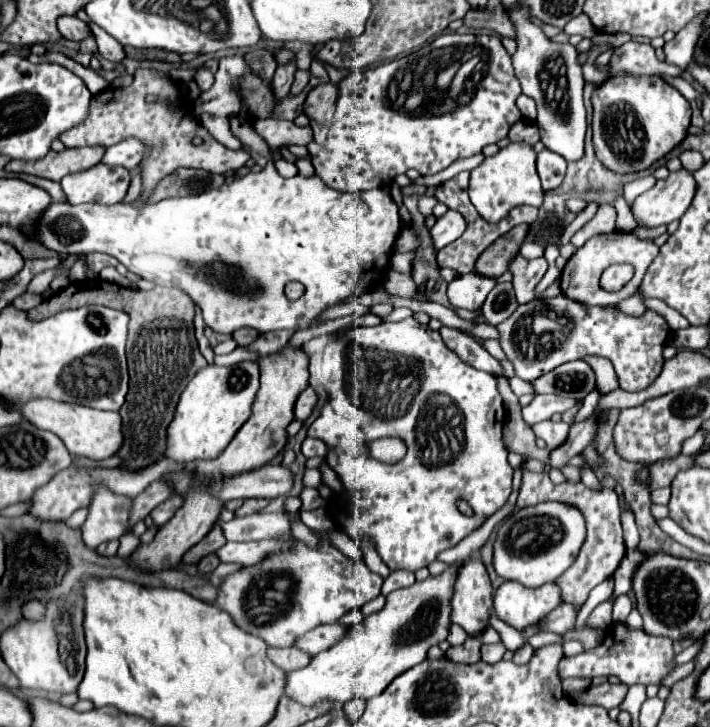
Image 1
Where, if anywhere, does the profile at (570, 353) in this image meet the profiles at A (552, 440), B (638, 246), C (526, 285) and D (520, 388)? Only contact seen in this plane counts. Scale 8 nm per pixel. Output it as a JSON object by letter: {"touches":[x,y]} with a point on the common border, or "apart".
{"A":"apart","B":{"touches":[586,303]},"C":{"touches":[527,302]},"D":{"touches":[523,379]}}

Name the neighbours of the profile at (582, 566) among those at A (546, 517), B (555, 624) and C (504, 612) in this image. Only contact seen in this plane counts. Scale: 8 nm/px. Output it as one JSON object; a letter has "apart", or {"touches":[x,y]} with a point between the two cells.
{"A":{"touches":[585,525]},"B":{"touches":[570,606]},"C":{"touches":[559,591]}}

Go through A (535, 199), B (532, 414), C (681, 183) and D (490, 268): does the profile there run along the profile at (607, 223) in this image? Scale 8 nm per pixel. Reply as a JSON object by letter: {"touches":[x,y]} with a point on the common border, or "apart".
{"A":"apart","B":"apart","C":"apart","D":"apart"}

